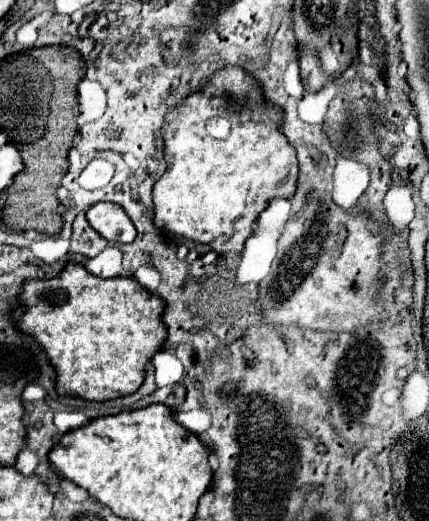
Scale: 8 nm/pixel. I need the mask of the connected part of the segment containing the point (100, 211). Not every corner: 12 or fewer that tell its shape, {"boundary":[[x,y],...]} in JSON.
{"boundary":[[98,202],[86,218],[110,242],[132,242],[136,228],[122,206]]}

